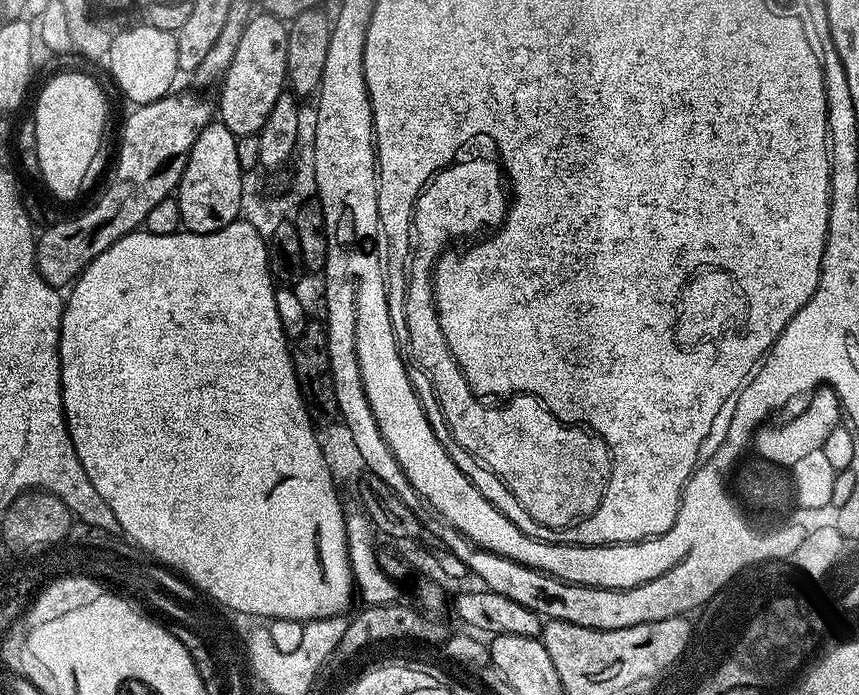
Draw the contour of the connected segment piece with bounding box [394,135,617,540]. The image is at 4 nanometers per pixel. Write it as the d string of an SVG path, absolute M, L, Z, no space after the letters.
M471 135L460 140L458 150L454 150L450 162L444 168L434 170L430 173L430 178L422 186L422 190L418 192L414 198L414 206L412 213L406 218L407 223L404 226L404 235L402 243L405 244L404 256L408 261L404 264L404 269L401 270L400 275L397 276L394 282L400 285L400 304L404 307L403 319L410 328L410 342L412 346L406 346L403 350L414 350L414 356L420 362L405 362L405 370L422 370L422 366L430 372L436 388L434 390L422 390L426 397L427 403L430 405L430 412L436 420L441 420L444 423L444 437L441 442L444 443L445 448L460 448L460 452L464 452L464 456L468 456L468 460L472 460L472 464L480 464L480 468L484 468L484 472L488 472L488 476L496 476L496 480L500 480L500 484L504 484L504 492L509 492L512 495L512 500L516 500L516 504L520 504L520 508L524 508L525 514L530 514L530 518L534 518L534 522L542 522L542 526L550 526L550 530L556 532L559 540L562 538L562 533L572 532L576 528L581 528L588 520L595 516L595 512L604 505L604 496L607 487L612 487L613 476L617 467L614 466L613 455L610 454L610 446L606 446L603 432L600 429L594 430L592 426L587 425L584 420L567 419L556 412L556 408L547 402L542 402L539 395L530 390L524 392L522 390L496 390L494 388L481 390L468 380L466 374L463 373L464 365L459 364L459 356L457 355L456 346L449 343L449 333L447 330L447 322L444 315L439 310L439 299L436 291L436 286L432 282L432 269L435 268L436 263L448 255L461 255L463 252L474 250L474 246L482 246L485 242L495 241L498 233L503 231L503 227L507 225L508 219L513 214L515 208L515 197L513 196L513 179L508 163L505 161L502 150L499 149L499 143L489 135Z

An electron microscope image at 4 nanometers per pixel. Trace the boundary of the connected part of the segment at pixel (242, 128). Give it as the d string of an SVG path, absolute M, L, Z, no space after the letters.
M267 10L257 11L242 30L238 50L234 50L234 62L230 62L224 71L223 80L218 84L219 123L225 124L237 138L260 133L262 126L266 126L266 118L270 118L270 110L274 110L274 102L278 102L278 98L286 91L287 37L288 24Z

